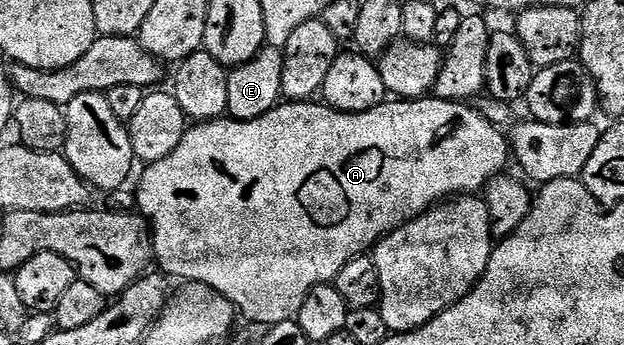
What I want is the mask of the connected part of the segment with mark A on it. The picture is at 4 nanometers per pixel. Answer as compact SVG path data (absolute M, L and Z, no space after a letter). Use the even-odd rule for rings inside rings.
M434 96L388 100L363 114L343 114L340 110L332 110L330 106L315 100L287 100L257 120L238 122L236 118L222 116L214 121L200 121L192 125L169 156L150 163L144 169L147 171L139 178L137 210L151 227L153 258L157 266L159 262L158 269L164 275L172 279L184 278L182 281L187 284L208 286L232 302L242 317L244 314L260 328L268 328L281 321L294 319L312 288L334 283L337 272L341 272L349 260L366 255L378 244L380 238L392 234L397 228L452 196L478 195L490 178L508 169L507 158L509 162L508 135L500 127L489 124L489 120L485 120L485 116L476 112L466 101L447 101Z

